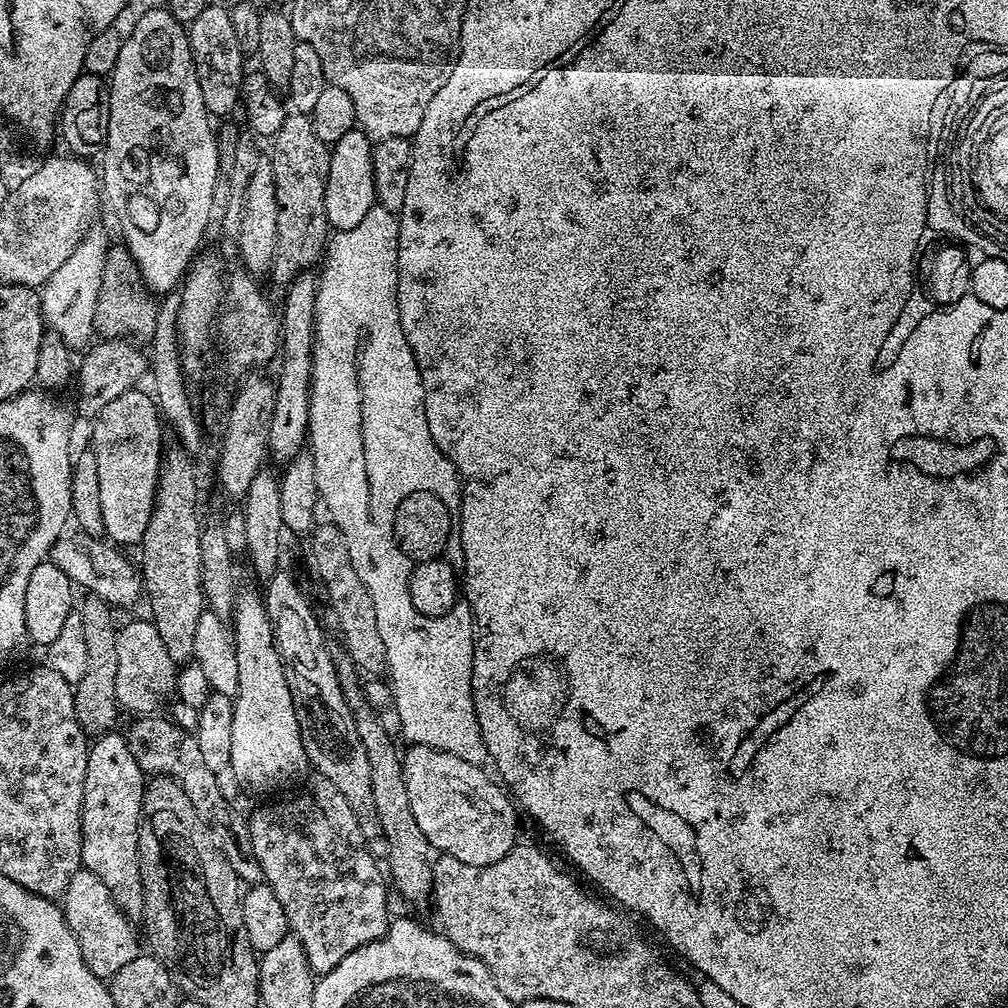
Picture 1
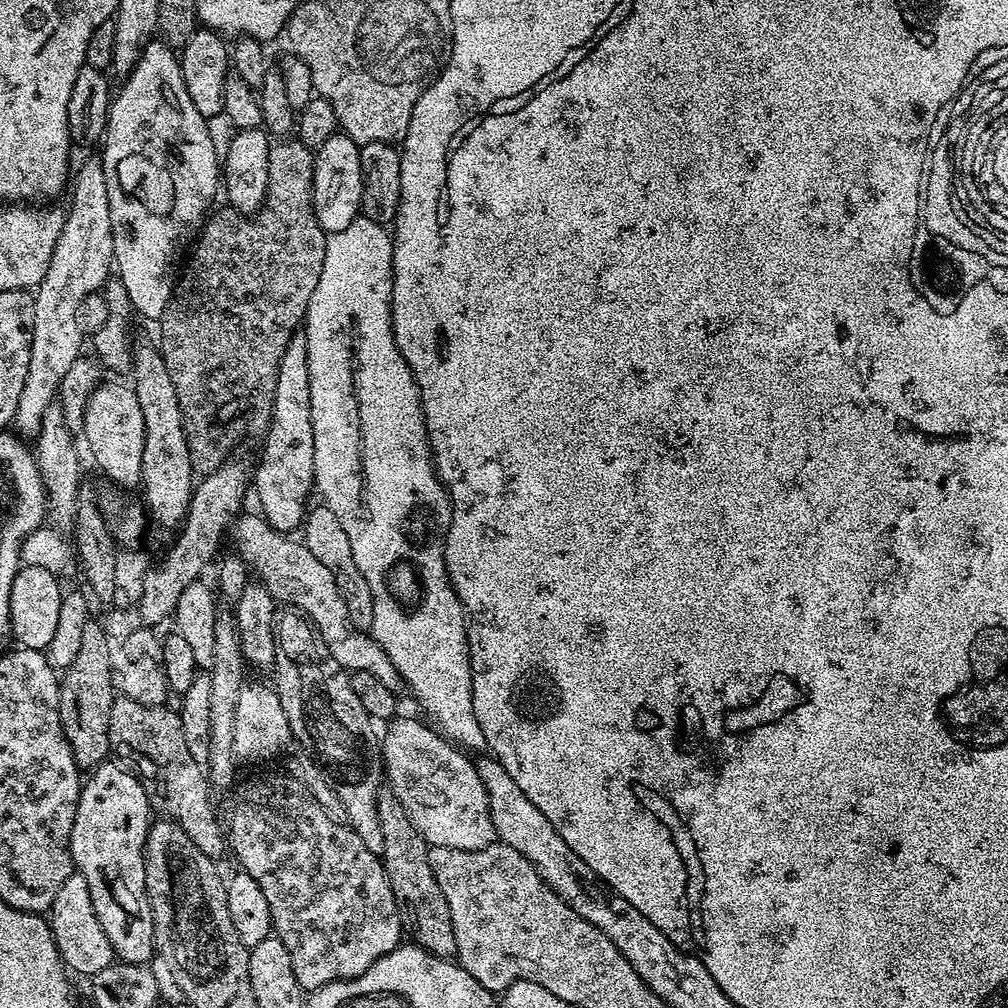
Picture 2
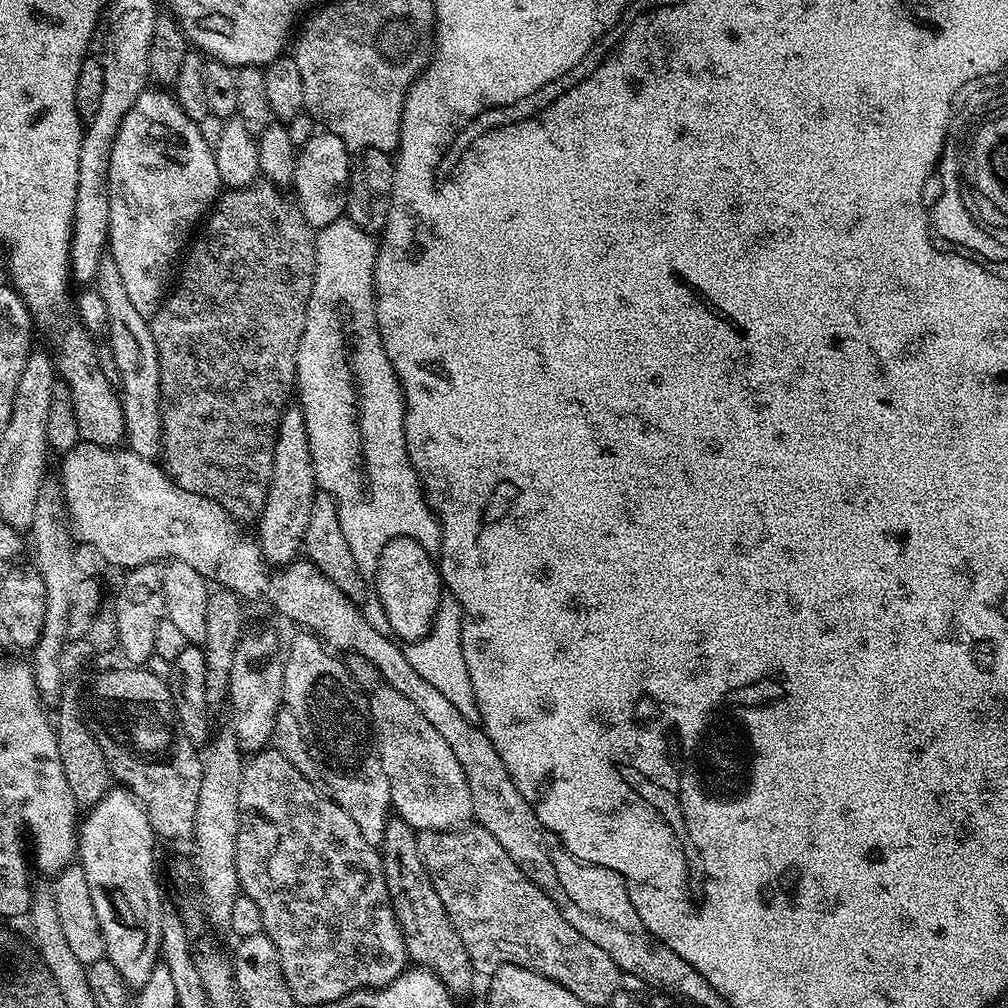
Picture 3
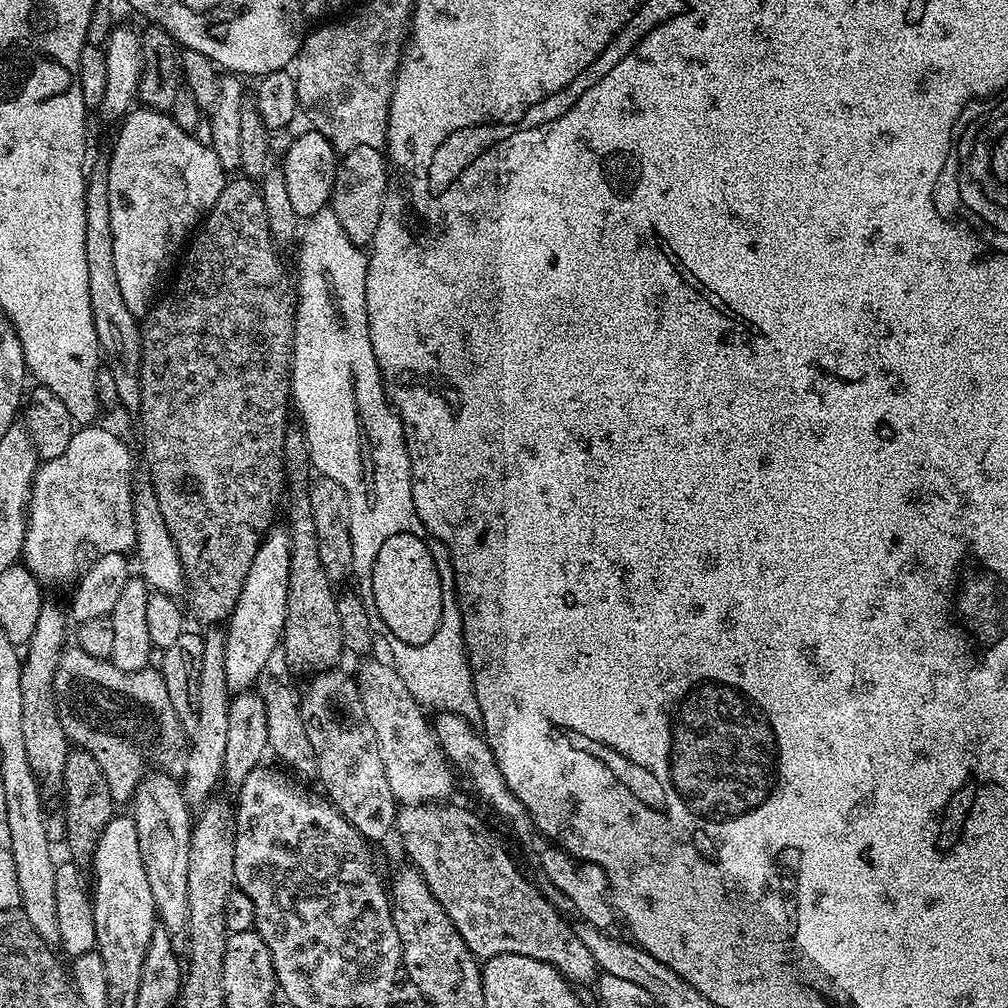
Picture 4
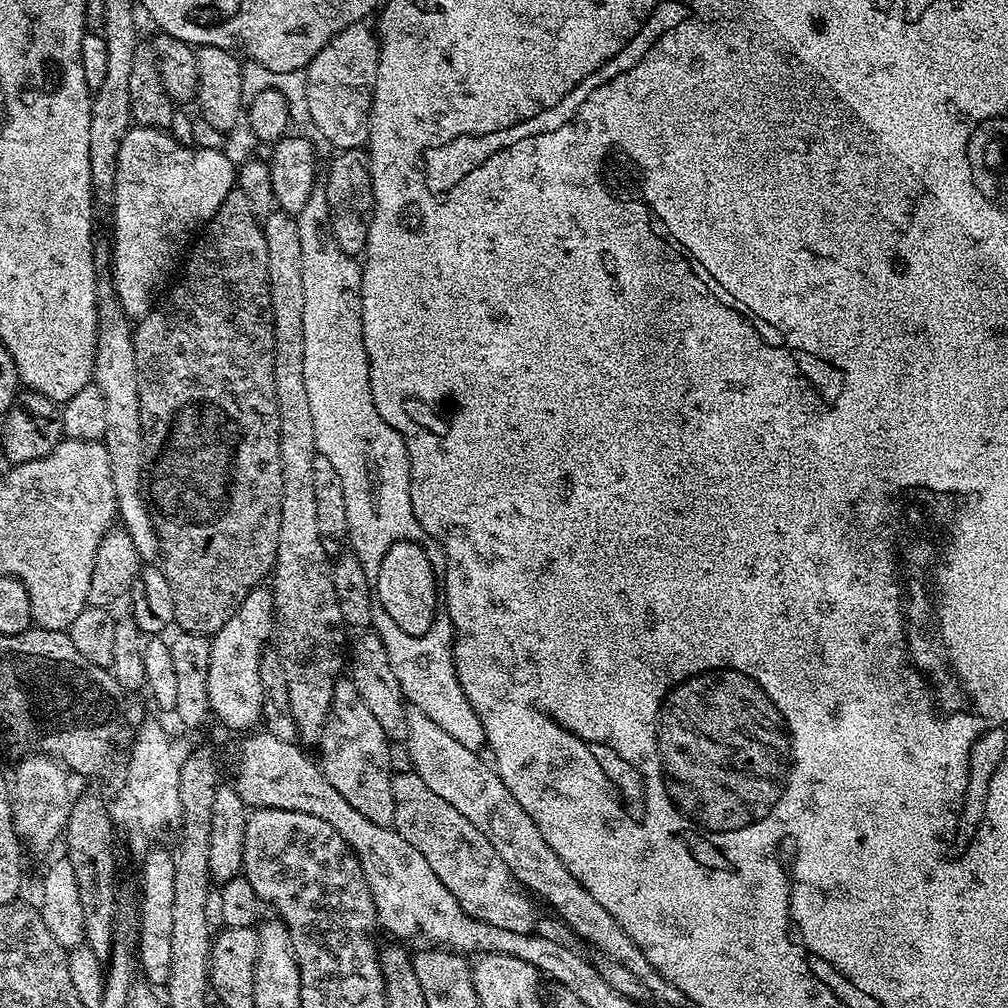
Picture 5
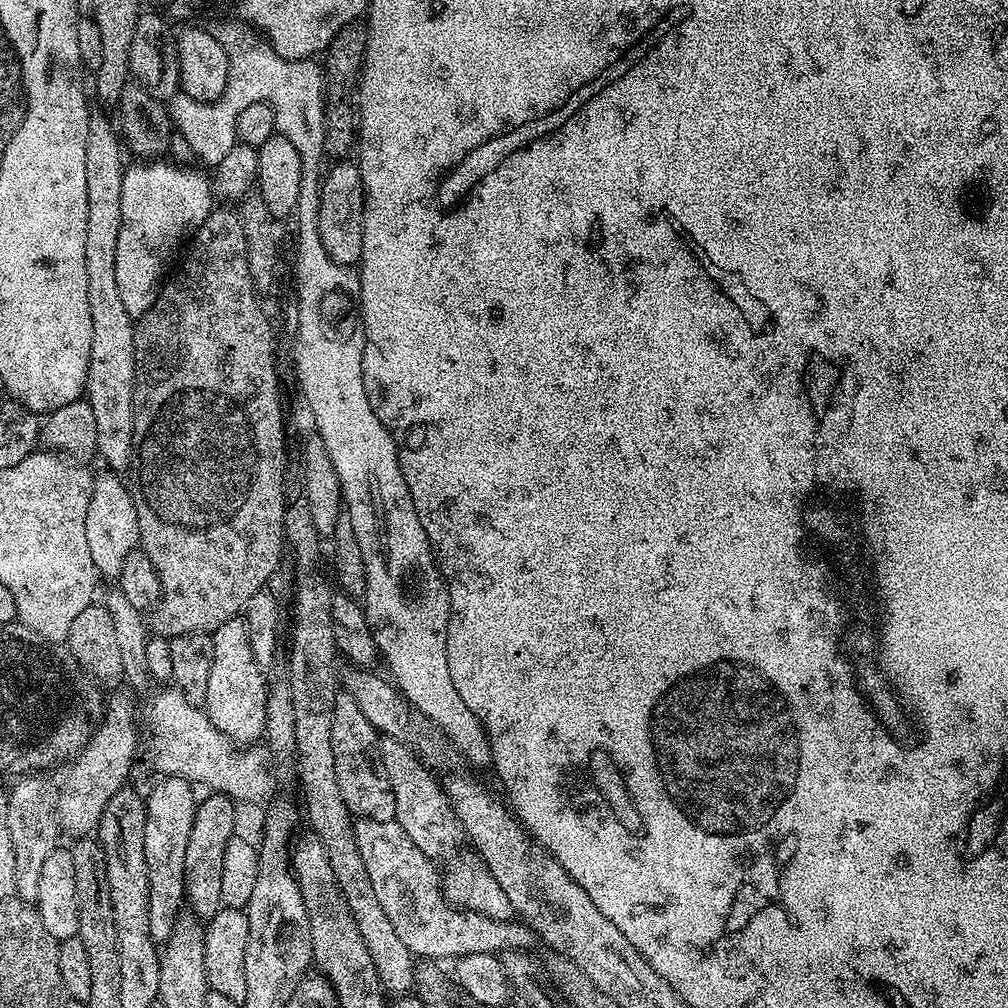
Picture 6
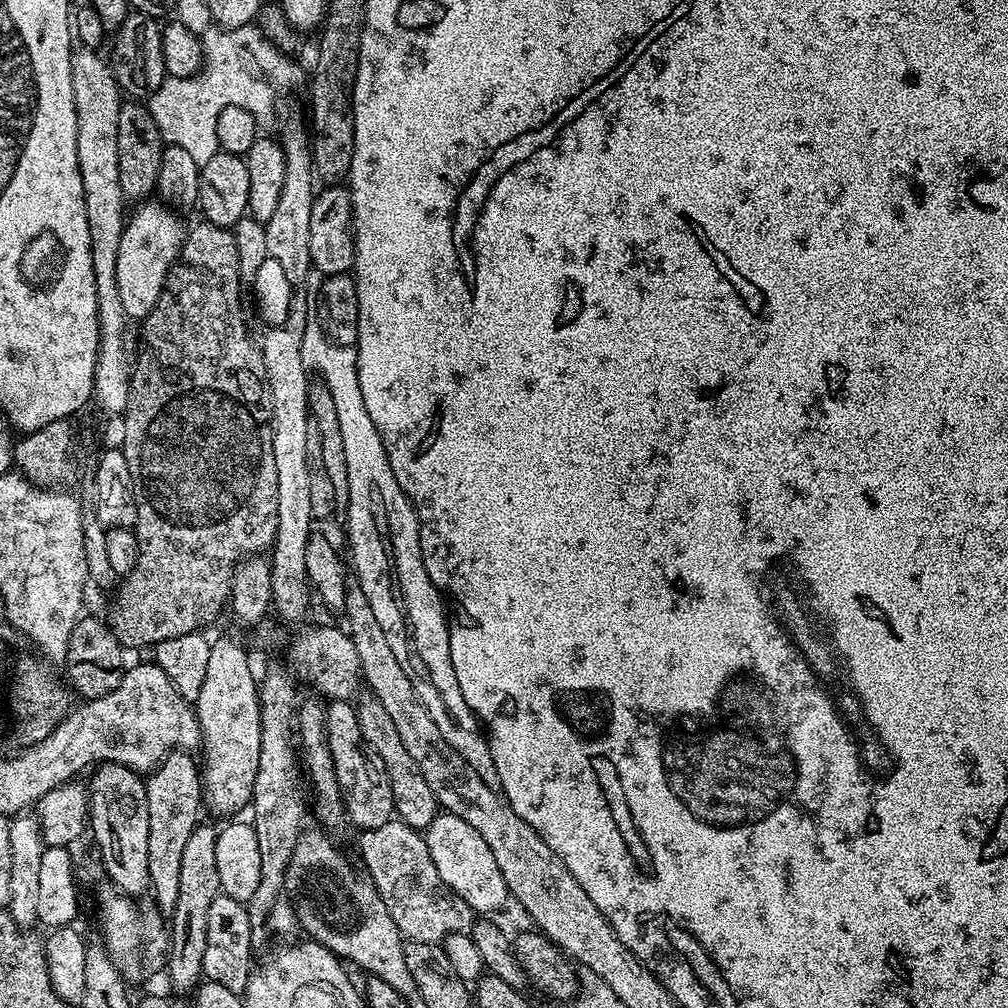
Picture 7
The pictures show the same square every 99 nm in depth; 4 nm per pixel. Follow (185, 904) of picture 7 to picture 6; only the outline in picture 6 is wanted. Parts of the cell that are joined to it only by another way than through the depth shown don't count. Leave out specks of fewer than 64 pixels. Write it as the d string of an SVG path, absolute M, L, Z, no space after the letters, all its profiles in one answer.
M212 792L196 805L194 826L190 826L190 842L186 845L186 866L184 867L184 894L187 907L201 922L207 922L218 914L222 906L222 857L226 846L234 838L236 828L237 801Z

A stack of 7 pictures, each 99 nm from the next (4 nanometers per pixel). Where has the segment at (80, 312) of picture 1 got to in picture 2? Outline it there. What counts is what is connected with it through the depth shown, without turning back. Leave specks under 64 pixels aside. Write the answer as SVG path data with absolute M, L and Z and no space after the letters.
M103 159L88 160L80 169L75 169L70 180L72 197L66 203L66 215L62 234L58 234L58 242L54 246L54 254L50 258L50 266L46 270L46 278L34 289L34 334L30 346L30 366L26 370L26 386L22 386L22 394L18 397L18 410L14 428L21 437L35 438L42 426L42 416L46 414L46 406L52 404L60 390L62 374L74 366L74 362L82 355L80 348L80 307L91 292L99 293L110 279L114 268L114 238L110 222L110 198L106 194L106 174Z

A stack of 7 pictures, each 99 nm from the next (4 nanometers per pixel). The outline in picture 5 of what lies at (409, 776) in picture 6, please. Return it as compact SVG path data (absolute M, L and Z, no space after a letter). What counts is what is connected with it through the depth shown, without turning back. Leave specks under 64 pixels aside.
M411 770L397 771L393 775L392 793L396 833L426 858L430 870L438 874L438 882L454 894L466 914L490 926L502 926L502 930L533 931L536 912L528 901L529 893L518 890L512 871L506 862L502 862L502 854L490 846L488 839L482 838L482 834L478 834L478 830L474 830L474 826L450 806L450 802L438 798L438 794L434 794L434 790L430 790L430 786L426 786L426 782Z

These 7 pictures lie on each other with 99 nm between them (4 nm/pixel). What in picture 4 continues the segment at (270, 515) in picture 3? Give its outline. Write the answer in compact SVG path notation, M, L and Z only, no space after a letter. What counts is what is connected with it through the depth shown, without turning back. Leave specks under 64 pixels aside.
M273 526L258 546L254 562L250 562L250 574L246 574L246 582L242 582L242 594L238 594L238 602L226 621L224 665L226 682L233 693L249 691L265 675L264 667L278 652L284 635L289 586L290 538L283 527Z

